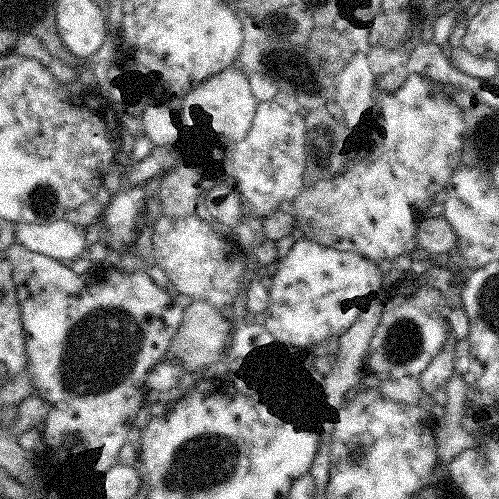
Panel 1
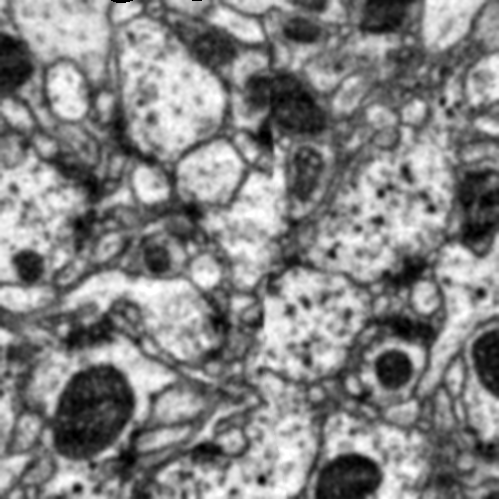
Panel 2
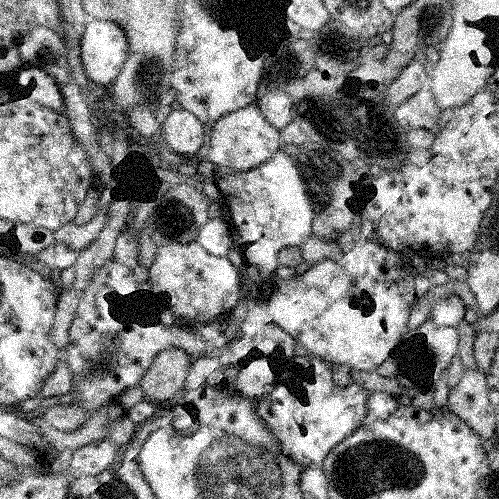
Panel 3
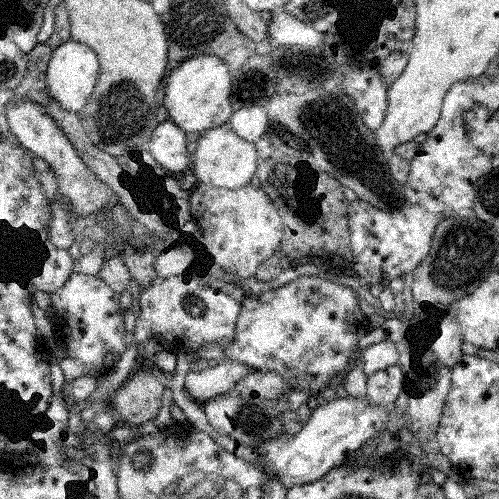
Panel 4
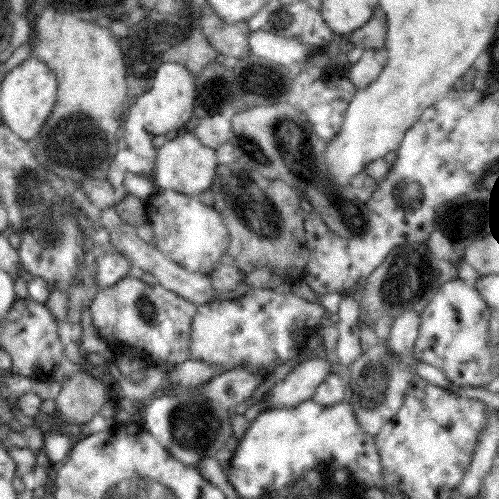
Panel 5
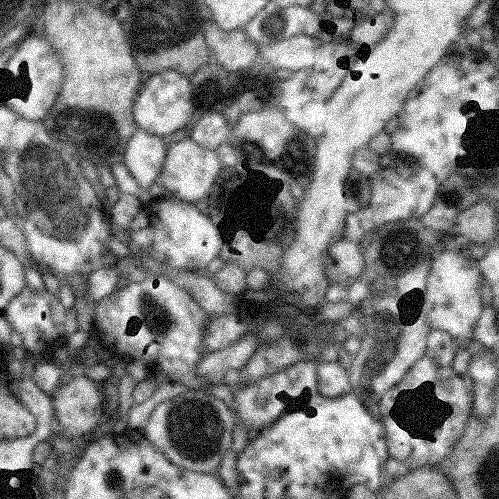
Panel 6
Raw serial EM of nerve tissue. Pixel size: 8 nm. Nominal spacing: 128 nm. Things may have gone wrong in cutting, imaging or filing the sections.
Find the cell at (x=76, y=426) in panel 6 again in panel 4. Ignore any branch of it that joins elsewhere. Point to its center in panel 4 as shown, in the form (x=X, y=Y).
(x=139, y=400)

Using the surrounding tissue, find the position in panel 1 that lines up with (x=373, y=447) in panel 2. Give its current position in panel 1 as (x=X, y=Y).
(x=385, y=419)

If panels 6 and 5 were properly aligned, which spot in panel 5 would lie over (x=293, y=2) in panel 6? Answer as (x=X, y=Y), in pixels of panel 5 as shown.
(x=292, y=0)

